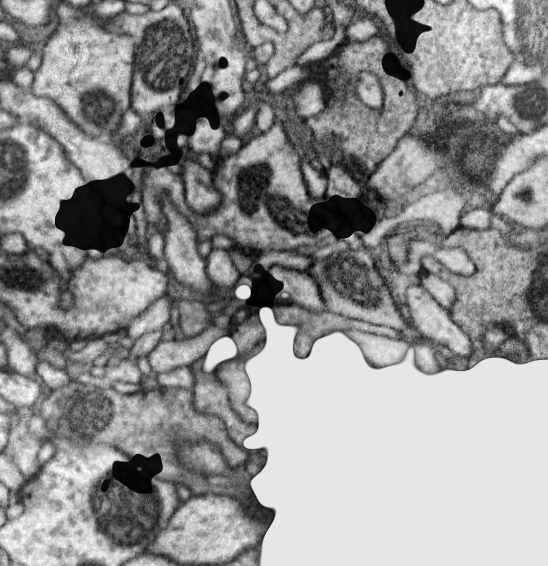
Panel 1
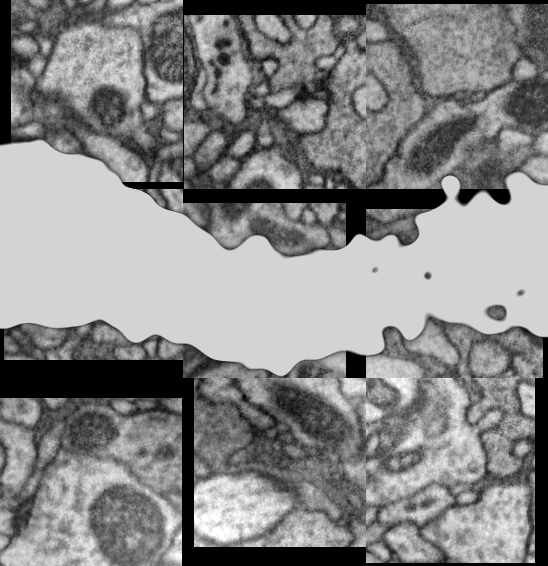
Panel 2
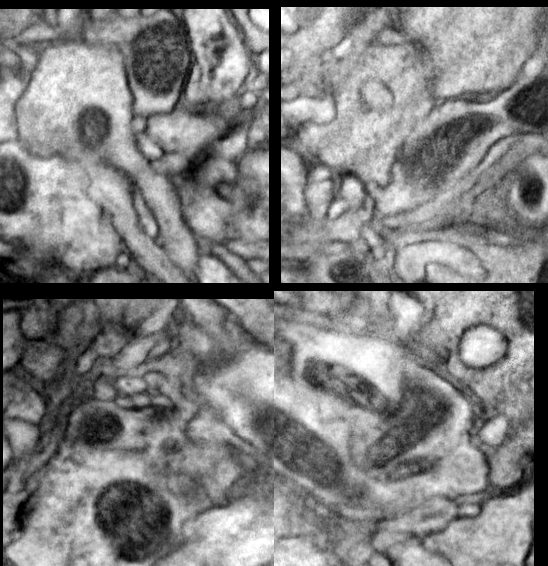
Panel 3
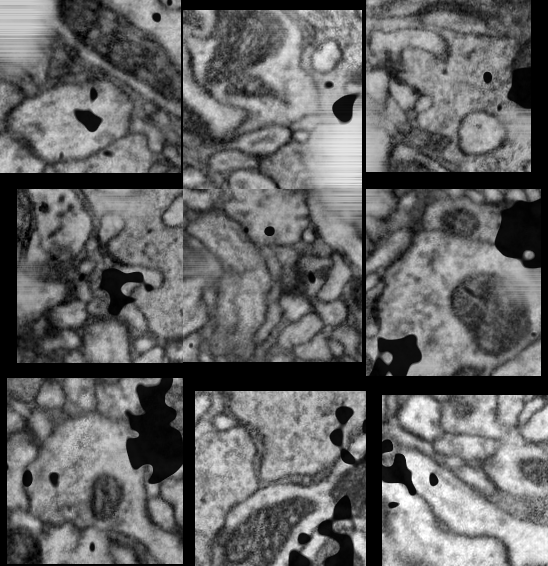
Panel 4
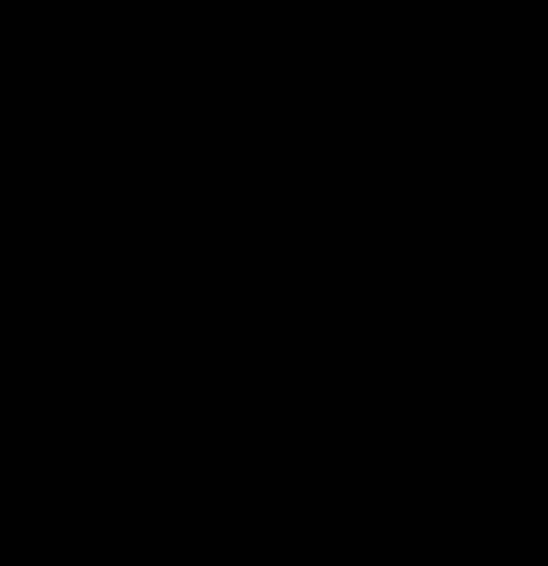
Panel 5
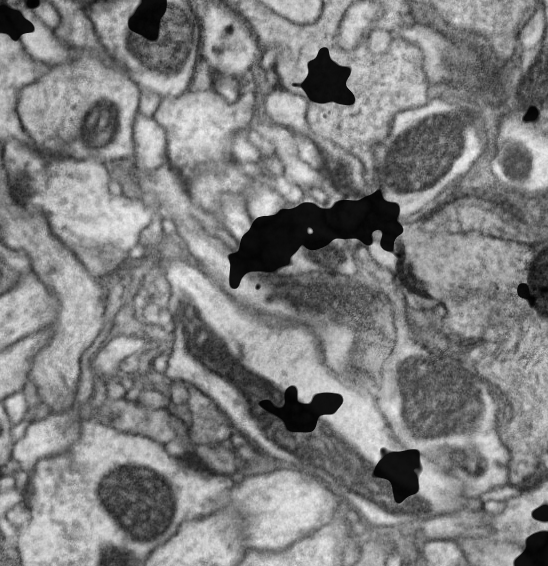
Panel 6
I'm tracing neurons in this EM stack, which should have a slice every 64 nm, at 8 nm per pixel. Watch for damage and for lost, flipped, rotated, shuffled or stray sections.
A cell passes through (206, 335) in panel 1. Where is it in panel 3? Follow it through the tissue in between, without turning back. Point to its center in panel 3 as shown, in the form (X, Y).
(171, 388)

